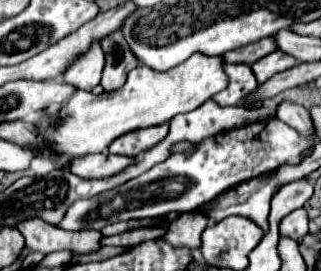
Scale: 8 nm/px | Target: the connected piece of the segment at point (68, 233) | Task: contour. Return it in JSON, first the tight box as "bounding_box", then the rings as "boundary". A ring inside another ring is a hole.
{"bounding_box":[17,218,103,254],"boundary":[[[29,218],[17,226],[31,252],[49,254],[55,250],[69,250],[71,254],[89,254],[101,248],[103,234],[97,230],[61,230],[55,224]]]}

